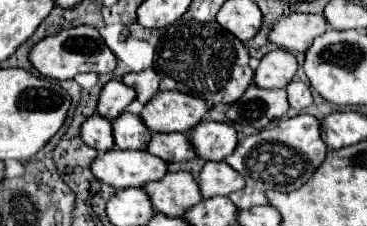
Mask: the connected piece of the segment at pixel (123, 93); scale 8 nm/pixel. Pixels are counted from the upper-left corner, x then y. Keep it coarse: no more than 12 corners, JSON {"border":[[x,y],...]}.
{"border":[[119,79],[101,89],[97,111],[107,119],[119,117],[133,99]]}

